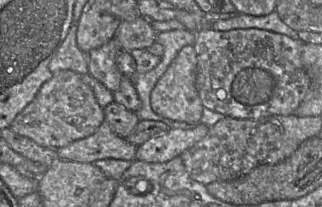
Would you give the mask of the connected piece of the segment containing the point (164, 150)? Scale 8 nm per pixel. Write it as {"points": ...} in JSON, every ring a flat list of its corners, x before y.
{"points":[[200,122,189,129,168,129,137,147,136,160,149,163,164,163,200,142,209,132,209,127]]}

